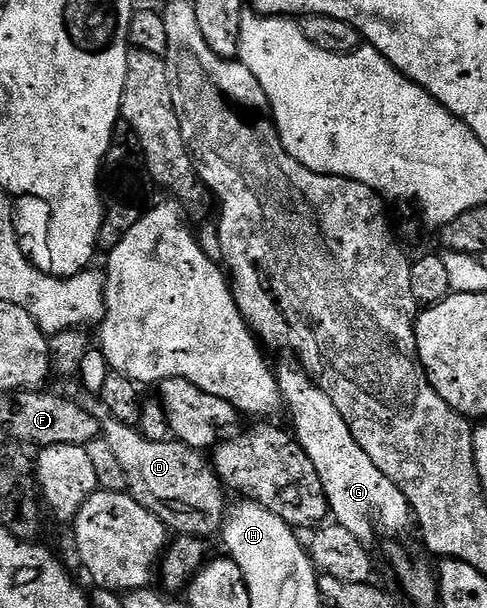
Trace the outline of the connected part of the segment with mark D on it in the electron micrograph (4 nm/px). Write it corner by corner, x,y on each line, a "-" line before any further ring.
97,404
92,407
96,418
101,419
101,433
111,444
123,472
127,472
128,493
143,504
143,508
150,510
155,517
170,531
181,536
206,536
222,529
227,517
227,505
225,506
226,487
221,485
221,479
217,471
207,461
206,455
199,450
192,450
187,444
176,440
170,440
163,444
155,444
155,440
147,440
136,426
124,426
114,418
106,416
104,406

